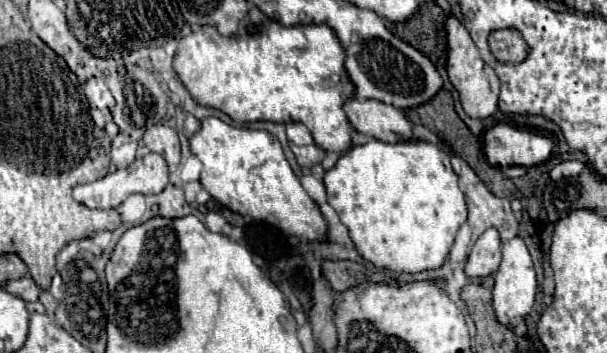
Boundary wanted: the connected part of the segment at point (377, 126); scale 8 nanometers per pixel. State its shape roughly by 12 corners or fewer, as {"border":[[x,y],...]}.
{"border":[[352,98],[344,112],[360,134],[412,140],[412,124],[390,104]]}

